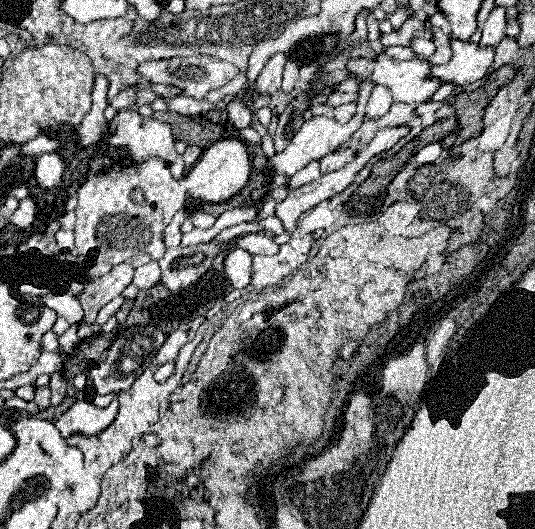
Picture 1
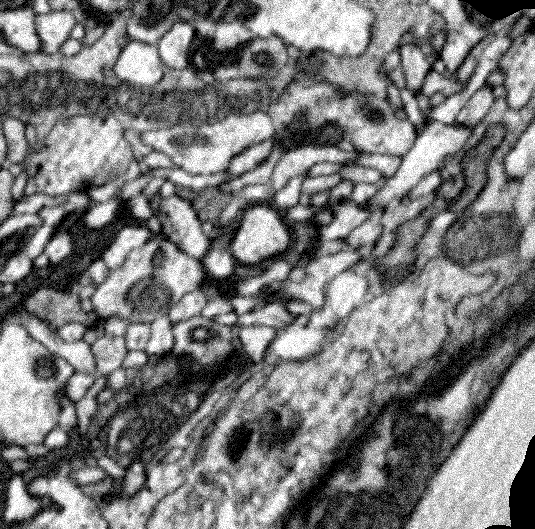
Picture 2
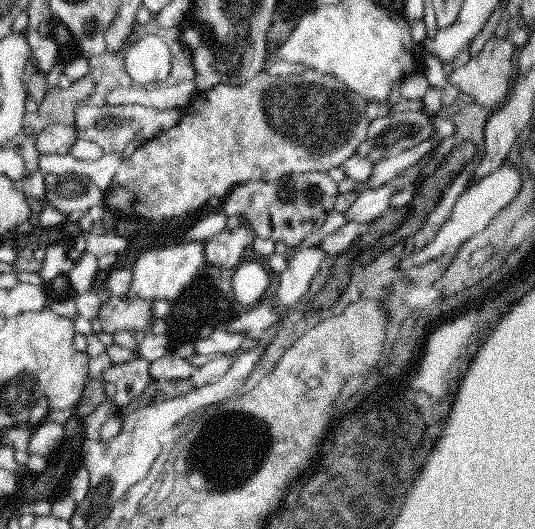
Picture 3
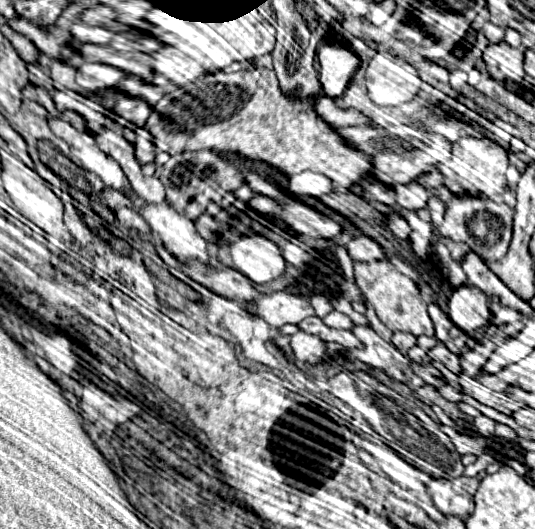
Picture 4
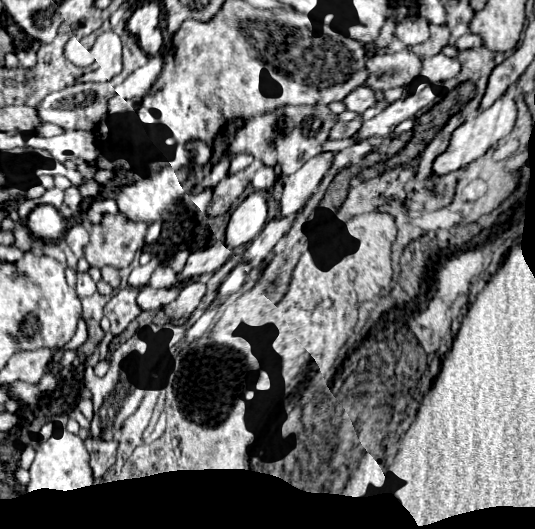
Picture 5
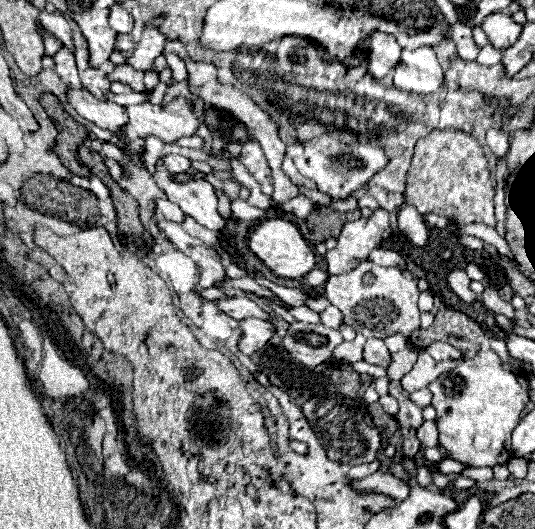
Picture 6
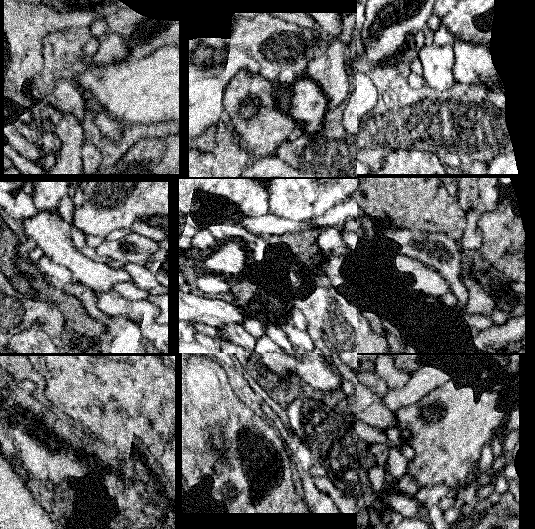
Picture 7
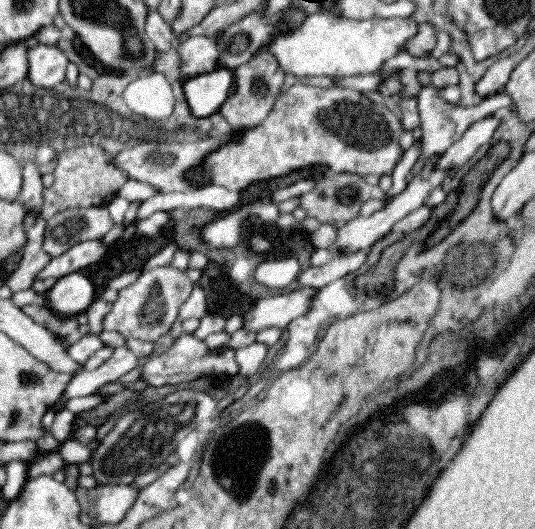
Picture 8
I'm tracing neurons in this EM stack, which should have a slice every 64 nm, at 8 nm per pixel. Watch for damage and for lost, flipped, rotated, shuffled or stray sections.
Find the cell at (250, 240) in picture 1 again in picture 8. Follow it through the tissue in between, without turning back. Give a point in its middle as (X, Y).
(239, 339)

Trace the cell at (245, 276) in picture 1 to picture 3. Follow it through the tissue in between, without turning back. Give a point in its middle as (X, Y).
(209, 373)

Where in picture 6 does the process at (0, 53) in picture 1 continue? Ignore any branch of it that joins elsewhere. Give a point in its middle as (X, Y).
(499, 141)

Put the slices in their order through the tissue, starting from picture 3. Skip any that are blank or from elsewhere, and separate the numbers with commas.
3, 5, 4, 8, 7, 2, 6, 1

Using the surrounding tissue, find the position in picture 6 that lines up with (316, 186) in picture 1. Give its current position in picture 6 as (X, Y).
(177, 228)

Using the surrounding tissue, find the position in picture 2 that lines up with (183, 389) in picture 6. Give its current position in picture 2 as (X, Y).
(315, 404)

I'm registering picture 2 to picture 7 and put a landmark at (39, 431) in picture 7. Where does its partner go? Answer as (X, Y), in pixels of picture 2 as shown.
(448, 368)

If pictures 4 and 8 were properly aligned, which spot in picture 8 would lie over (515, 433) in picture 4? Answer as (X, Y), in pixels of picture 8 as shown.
(29, 434)

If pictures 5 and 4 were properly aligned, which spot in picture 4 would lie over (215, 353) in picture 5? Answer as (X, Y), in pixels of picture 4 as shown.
(290, 416)

